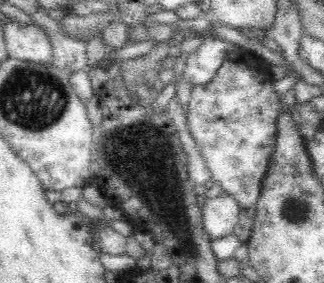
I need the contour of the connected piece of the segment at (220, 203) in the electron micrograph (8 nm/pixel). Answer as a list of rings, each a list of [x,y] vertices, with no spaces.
[[[225,193],[218,197],[206,198],[201,207],[203,228],[210,239],[233,234],[240,214],[237,200]]]

